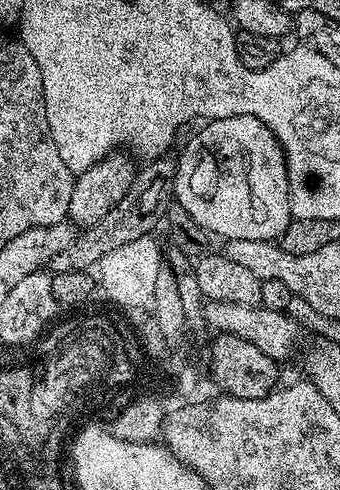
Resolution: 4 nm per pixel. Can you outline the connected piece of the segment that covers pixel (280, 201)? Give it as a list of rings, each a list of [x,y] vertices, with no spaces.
[[[238,115],[237,117],[225,117],[224,119],[214,120],[210,125],[204,126],[200,135],[195,135],[187,143],[187,148],[183,151],[183,156],[178,156],[175,165],[175,193],[173,199],[185,207],[186,212],[197,221],[204,230],[212,236],[223,235],[224,240],[240,239],[241,241],[278,241],[289,229],[291,220],[291,194],[289,193],[289,177],[287,176],[287,159],[283,156],[283,146],[279,139],[265,126],[257,117],[248,115]]]

